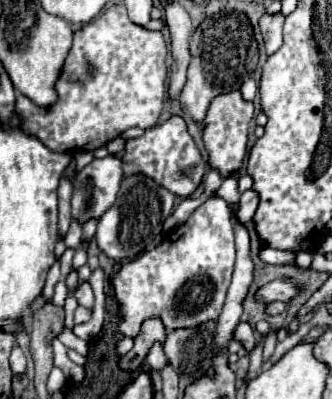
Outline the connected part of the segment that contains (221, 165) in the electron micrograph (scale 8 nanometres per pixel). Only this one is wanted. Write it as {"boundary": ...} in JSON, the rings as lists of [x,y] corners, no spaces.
{"boundary":[[[230,91],[226,95],[220,95],[210,105],[210,111],[206,115],[206,127],[202,131],[202,139],[206,145],[206,151],[210,155],[210,165],[220,169],[220,173],[226,177],[240,169],[242,159],[246,155],[246,141],[248,141],[248,123],[252,119],[252,103],[246,103],[240,95],[240,91]]]}

